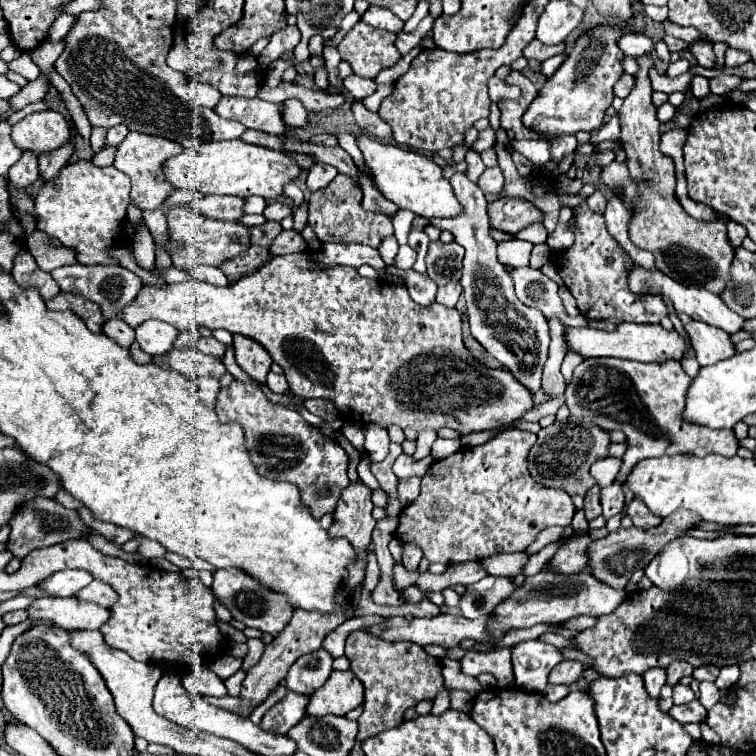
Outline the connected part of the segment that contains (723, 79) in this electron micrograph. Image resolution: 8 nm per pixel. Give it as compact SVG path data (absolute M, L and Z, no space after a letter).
M710 70L710 72L706 72L704 76L710 80L710 92L712 92L712 94L726 94L728 90L736 88L736 86L742 82L742 78L738 78L738 76L728 76L728 74L720 72L720 70Z

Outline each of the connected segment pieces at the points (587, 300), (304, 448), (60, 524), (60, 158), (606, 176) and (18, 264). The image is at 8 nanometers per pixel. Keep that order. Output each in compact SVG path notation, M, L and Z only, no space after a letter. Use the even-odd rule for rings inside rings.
M584 204L572 208L572 216L576 220L576 230L574 230L576 242L568 250L552 254L552 260L556 262L558 274L562 276L566 288L576 298L576 306L578 306L580 314L586 316L586 318L592 318L592 320L610 320L614 324L622 324L622 322L636 322L636 324L638 322L652 322L654 324L662 316L668 316L666 304L656 294L634 294L632 290L628 290L628 286L626 286L626 274L630 272L630 266L634 266L634 264L632 264L630 256L620 248L620 244L606 230L604 216L592 212Z
M234 380L228 388L220 388L214 412L222 422L238 420L242 424L246 450L250 450L258 474L276 482L294 482L302 494L302 502L310 506L310 514L316 520L334 512L342 490L350 484L346 474L348 454L338 444L324 438L316 426L308 424L294 410L270 402L260 388L240 380Z
M36 498L34 502L28 502L10 520L10 528L12 528L12 532L10 532L10 540L8 540L8 550L12 552L14 558L20 558L20 560L26 554L30 554L32 550L54 546L54 544L60 544L70 538L86 538L86 536L94 534L94 530L90 530L90 526L86 526L82 522L82 518L78 516L76 510L68 510L62 504L48 500L48 498ZM42 516L44 516L44 522L42 522Z
M68 142L68 144L64 144L60 150L54 150L54 152L50 152L50 154L44 154L42 158L38 158L40 178L42 178L44 182L54 180L54 178L60 174L60 170L68 164L70 156L72 156L72 144Z
M612 162L610 166L606 166L606 168L602 170L600 182L606 184L606 186L610 186L612 190L614 190L616 186L624 186L624 190L626 190L626 202L628 202L628 204L634 204L634 202L636 202L636 182L630 178L628 168L626 168L626 162L624 162L624 164Z
M22 248L14 258L12 276L22 288L28 288L28 286L40 288L40 294L44 300L50 300L60 292L60 286L54 282L52 274L40 270L34 256L26 248Z

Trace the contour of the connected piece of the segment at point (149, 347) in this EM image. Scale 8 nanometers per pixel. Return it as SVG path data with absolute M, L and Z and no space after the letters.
M148 320L136 328L136 342L150 356L166 354L178 336L178 330L160 320Z

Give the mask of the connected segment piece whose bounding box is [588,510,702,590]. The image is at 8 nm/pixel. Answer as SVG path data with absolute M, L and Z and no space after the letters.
M676 510L674 514L670 514L668 518L664 518L664 522L656 528L618 528L616 532L610 532L606 538L602 540L594 540L590 544L590 560L588 560L588 568L594 574L594 578L598 578L600 582L606 582L610 588L624 588L626 582L630 580L634 570L642 570L646 568L646 564L654 558L654 554L658 554L658 550L662 550L662 546L666 546L666 542L672 542L674 538L684 536L688 530L694 530L698 524L702 522L702 518L698 518L696 514L690 514L688 510Z

